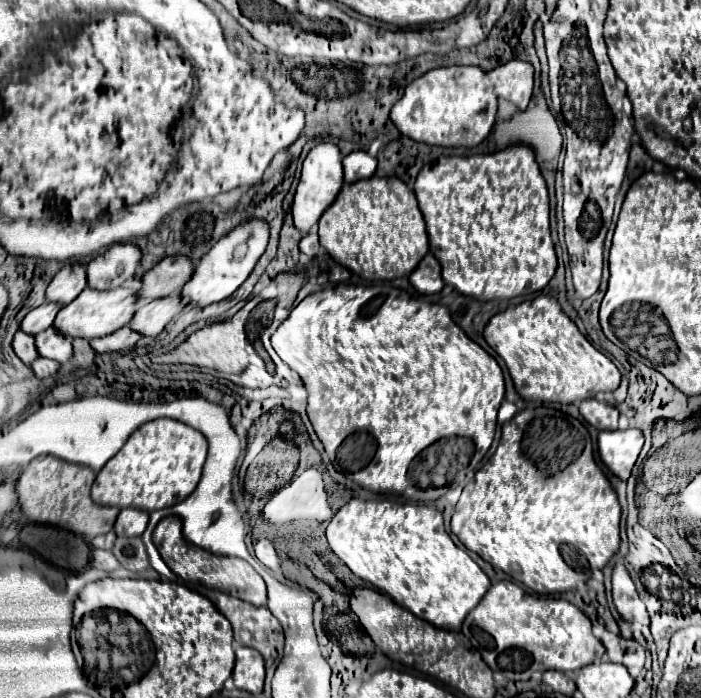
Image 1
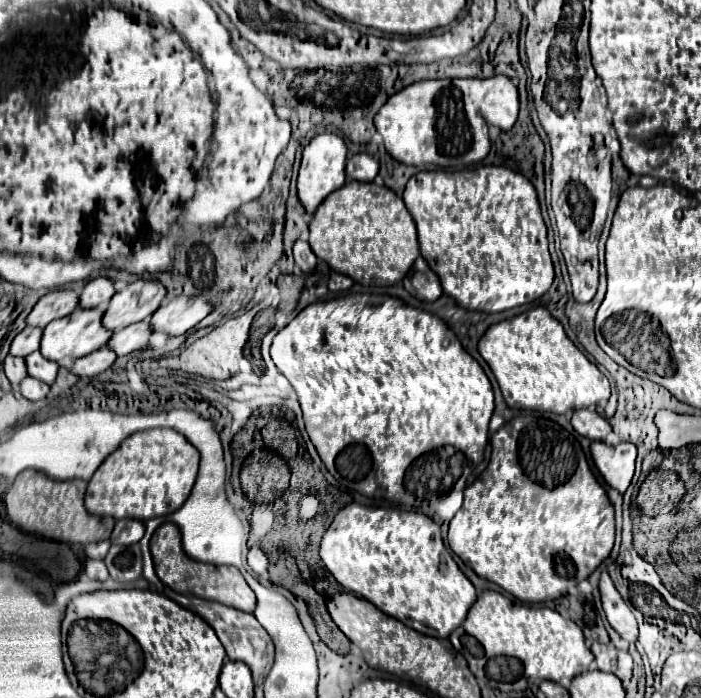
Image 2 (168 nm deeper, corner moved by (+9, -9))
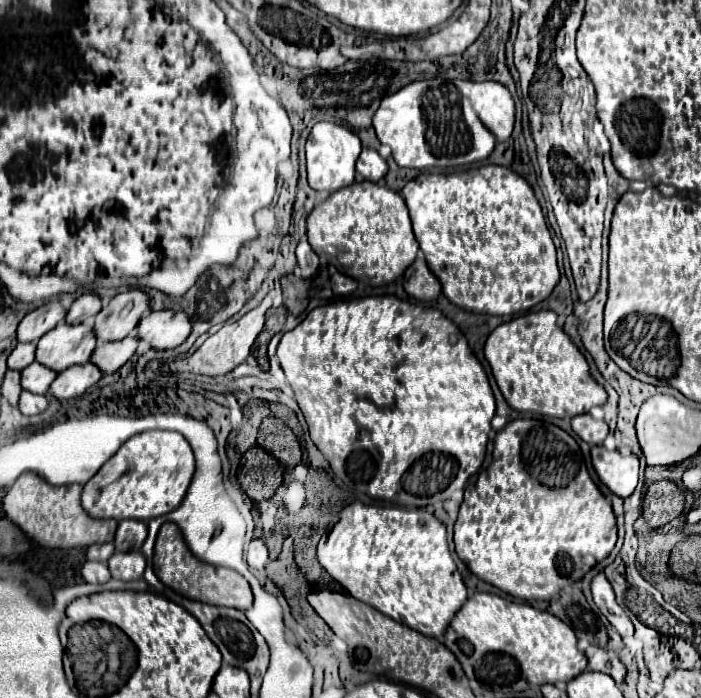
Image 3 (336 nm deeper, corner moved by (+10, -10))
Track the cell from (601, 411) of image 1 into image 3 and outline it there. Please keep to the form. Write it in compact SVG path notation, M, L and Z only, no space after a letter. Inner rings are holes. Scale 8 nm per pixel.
M580 414L572 418L572 430L590 446L602 444L608 436L608 424L604 420L594 420L590 414Z

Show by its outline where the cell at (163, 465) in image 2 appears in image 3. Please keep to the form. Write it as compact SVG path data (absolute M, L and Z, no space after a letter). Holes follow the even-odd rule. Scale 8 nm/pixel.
M142 432L124 442L100 472L82 490L82 508L92 518L150 520L180 506L194 474L194 454L178 432Z

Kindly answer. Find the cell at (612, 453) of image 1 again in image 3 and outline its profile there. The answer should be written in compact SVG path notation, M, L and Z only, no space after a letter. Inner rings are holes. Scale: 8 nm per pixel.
M592 446L592 466L600 482L620 498L628 498L638 484L638 458L622 456L618 450Z

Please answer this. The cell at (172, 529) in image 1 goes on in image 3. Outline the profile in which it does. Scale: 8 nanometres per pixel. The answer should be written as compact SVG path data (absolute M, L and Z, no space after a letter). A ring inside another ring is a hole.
M172 522L162 524L158 538L156 538L156 546L154 546L154 572L160 578L162 584L170 586L172 590L176 590L182 596L188 596L192 600L198 602L208 602L214 606L228 606L228 608L238 608L248 610L252 606L252 590L250 584L246 582L244 576L240 576L236 570L230 568L216 568L210 566L202 560L198 560L190 550L188 544L184 542L180 528Z

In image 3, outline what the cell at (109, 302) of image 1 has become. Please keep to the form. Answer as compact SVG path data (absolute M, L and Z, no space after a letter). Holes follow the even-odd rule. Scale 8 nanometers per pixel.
M58 324L36 348L36 360L54 372L84 364L96 348L96 336L90 324Z

